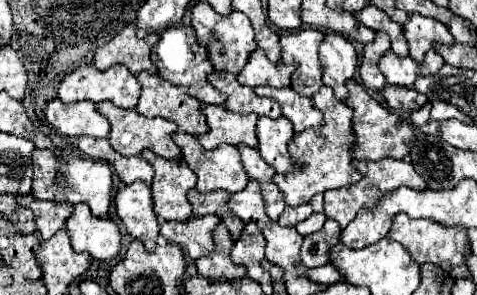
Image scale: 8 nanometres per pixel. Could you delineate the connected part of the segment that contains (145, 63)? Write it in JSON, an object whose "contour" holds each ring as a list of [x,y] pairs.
{"contour":[[[127,25],[121,35],[111,39],[105,47],[97,49],[93,65],[99,71],[107,71],[113,65],[125,65],[135,75],[139,75],[141,71],[157,73],[157,67],[149,55],[151,45],[145,39],[137,37],[135,25]]]}

